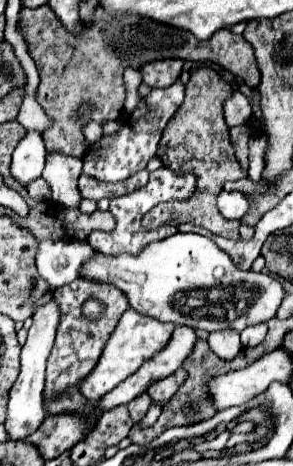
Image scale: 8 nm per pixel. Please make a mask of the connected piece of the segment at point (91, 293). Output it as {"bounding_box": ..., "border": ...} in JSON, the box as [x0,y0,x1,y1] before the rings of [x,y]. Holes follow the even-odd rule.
{"bounding_box":[44,279,128,403],"border":[[[76,279],[68,285],[62,285],[54,291],[54,301],[58,301],[60,307],[60,323],[56,329],[56,341],[52,347],[52,353],[48,357],[48,369],[46,369],[46,389],[44,389],[44,403],[52,401],[54,397],[62,395],[70,385],[80,385],[80,381],[94,369],[94,365],[100,359],[100,353],[104,349],[106,339],[114,331],[114,325],[122,317],[122,313],[128,309],[128,301],[124,293],[120,293],[116,287],[96,285],[86,279]],[[88,297],[94,297],[102,301],[106,307],[102,317],[90,321],[82,315],[82,305]]]}

